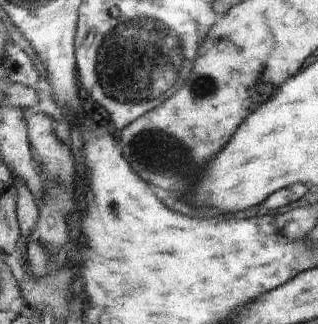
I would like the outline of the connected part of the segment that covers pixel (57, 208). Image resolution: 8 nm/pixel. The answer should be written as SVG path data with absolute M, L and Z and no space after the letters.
M22 108L24 120L28 128L28 137L41 170L41 178L46 187L43 190L43 206L40 209L37 228L35 229L39 242L55 257L63 253L63 246L68 241L68 230L65 216L67 212L75 210L75 202L71 198L71 182L75 171L74 156L71 151L57 139L51 128L53 118L45 113L38 113L33 109Z

